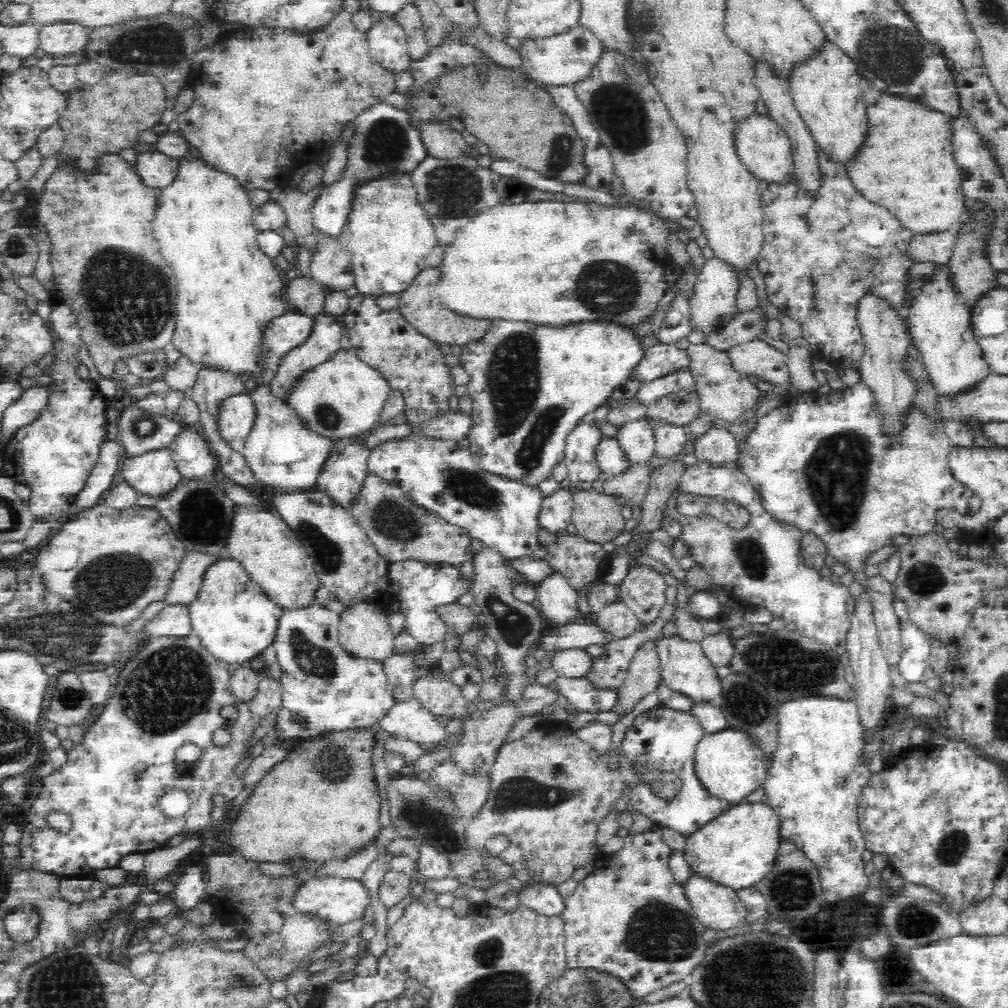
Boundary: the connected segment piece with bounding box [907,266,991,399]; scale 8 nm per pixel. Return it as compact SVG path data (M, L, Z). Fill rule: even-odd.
M946 266L940 272L926 277L927 284L922 288L922 294L914 298L907 318L907 326L911 328L913 343L920 349L924 364L930 373L930 383L939 399L955 399L957 396L973 391L990 373L988 363L983 359L983 352L976 340L971 314L964 311L964 303L957 300L952 293L952 287L946 281Z

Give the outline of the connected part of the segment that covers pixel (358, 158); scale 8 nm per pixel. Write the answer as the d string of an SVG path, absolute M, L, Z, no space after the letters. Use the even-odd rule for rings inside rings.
M386 102L373 104L367 109L364 109L352 122L351 126L354 132L352 138L346 141L346 158L348 161L344 166L344 170L334 184L329 184L320 189L311 208L311 227L314 228L314 233L316 233L316 235L324 235L324 237L332 237L332 239L336 239L336 241L338 241L340 233L348 222L348 217L353 209L353 200L355 199L357 190L361 186L383 178L410 175L429 155L424 141L421 139L419 131L420 125L414 125L414 123L412 123L410 116L406 113L404 108L398 108Z

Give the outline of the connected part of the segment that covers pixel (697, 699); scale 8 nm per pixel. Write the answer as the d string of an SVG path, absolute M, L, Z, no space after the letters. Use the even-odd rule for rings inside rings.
M678 635L659 640L661 680L670 690L687 696L694 703L711 703L722 694L722 683L712 661L705 655L699 642L686 642Z

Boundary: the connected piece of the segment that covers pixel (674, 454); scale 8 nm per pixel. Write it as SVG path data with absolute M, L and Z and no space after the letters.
M662 421L653 423L653 429L656 435L655 456L662 458L662 462L678 458L684 454L684 446L689 438L684 427L672 426Z

